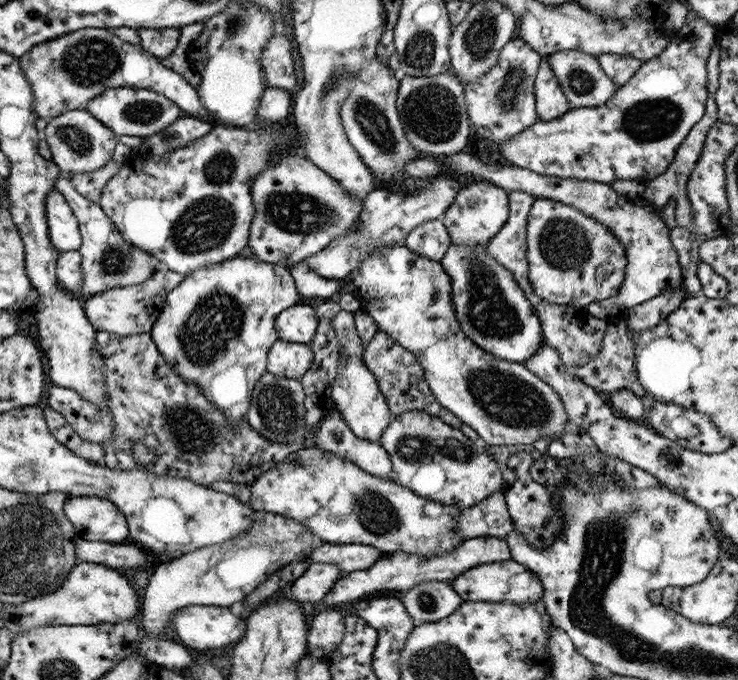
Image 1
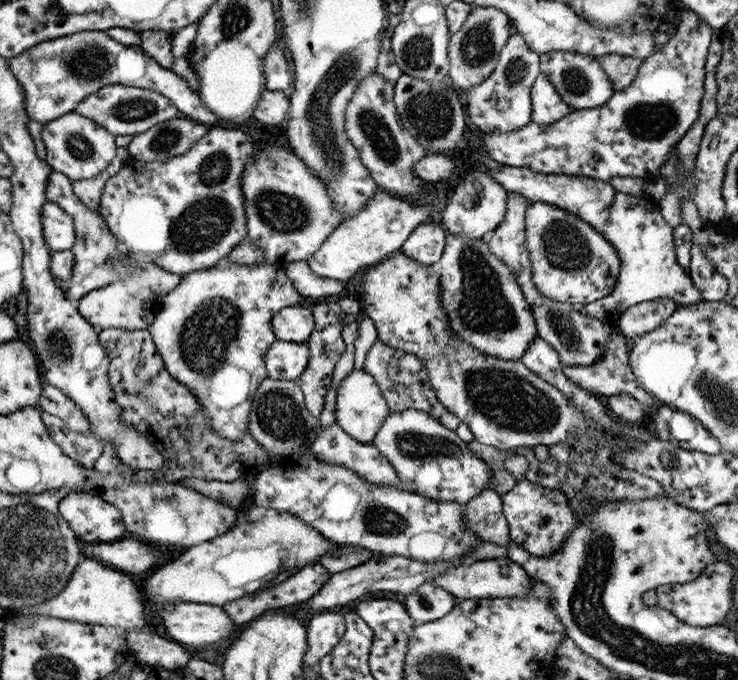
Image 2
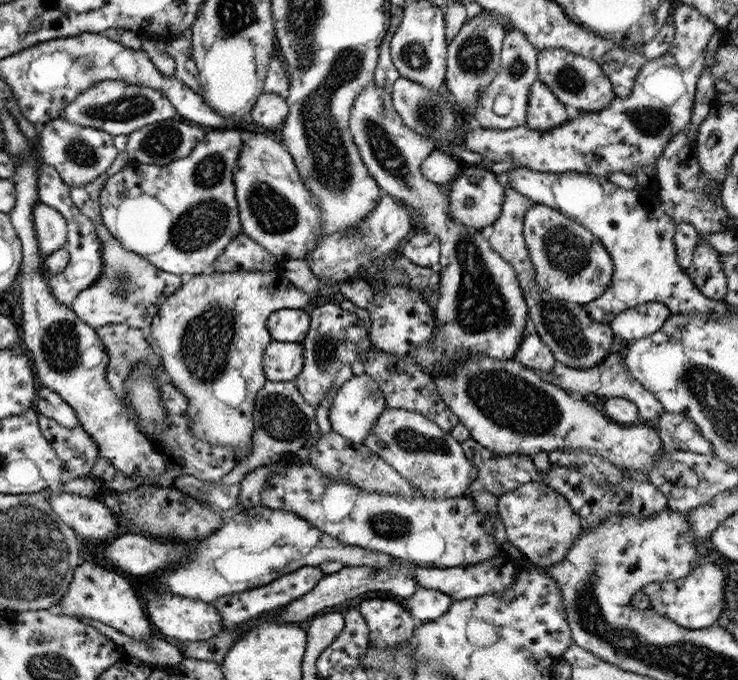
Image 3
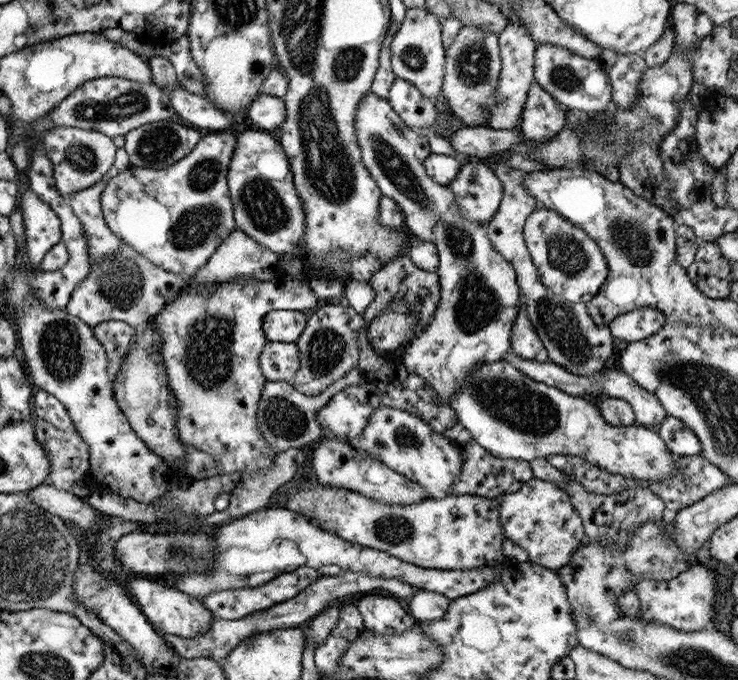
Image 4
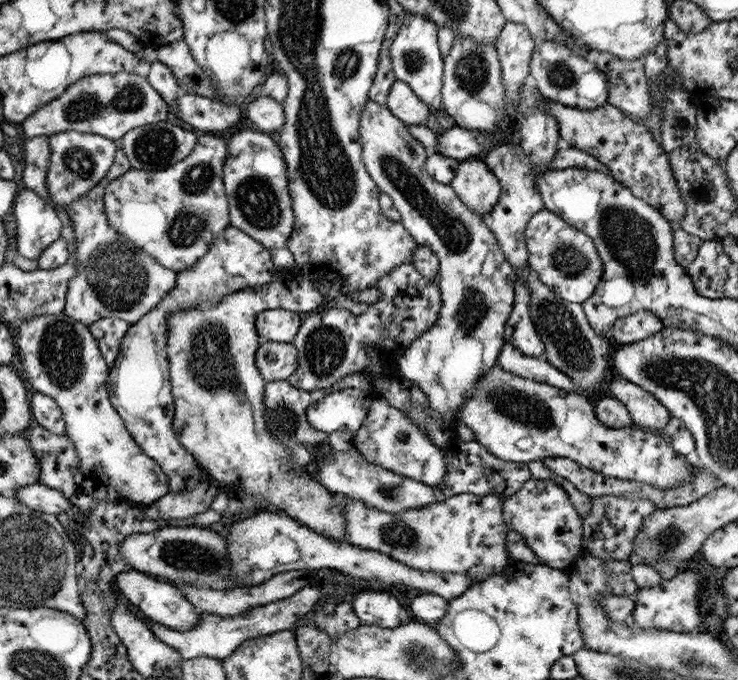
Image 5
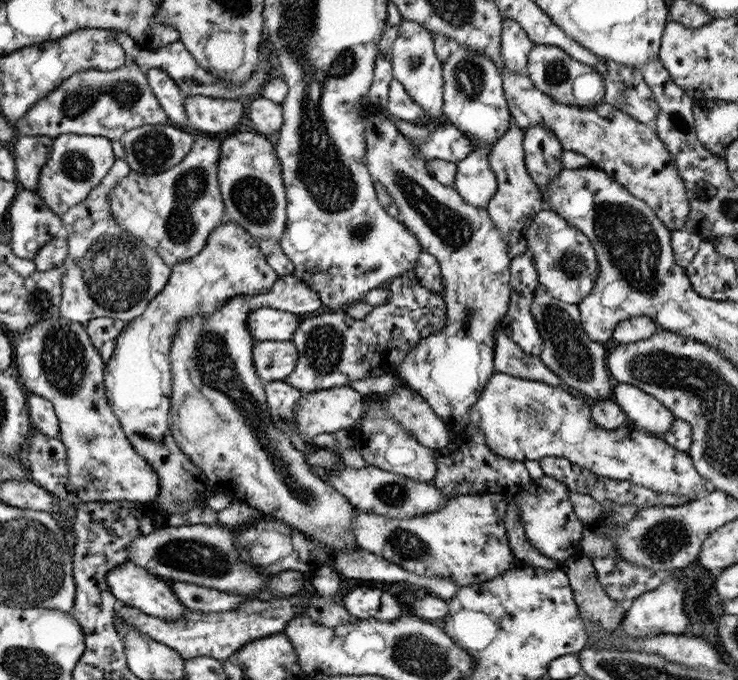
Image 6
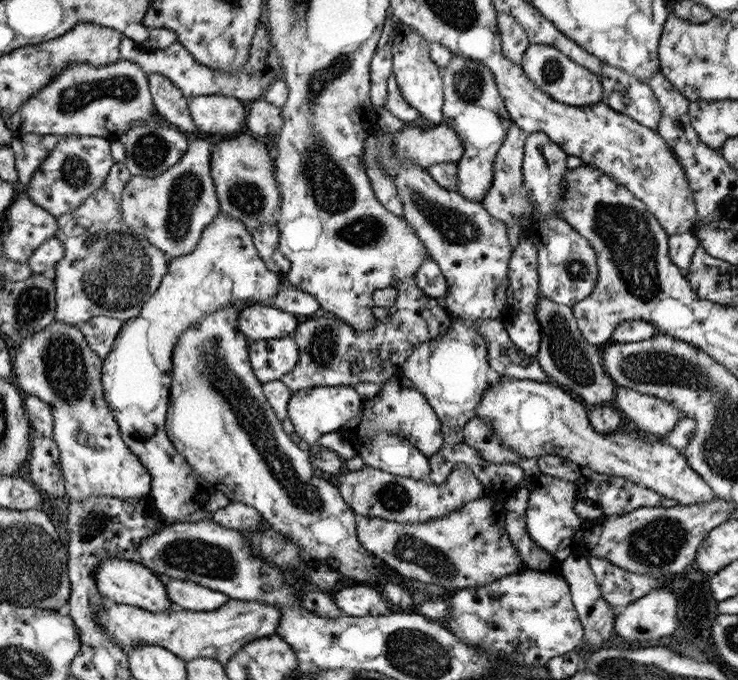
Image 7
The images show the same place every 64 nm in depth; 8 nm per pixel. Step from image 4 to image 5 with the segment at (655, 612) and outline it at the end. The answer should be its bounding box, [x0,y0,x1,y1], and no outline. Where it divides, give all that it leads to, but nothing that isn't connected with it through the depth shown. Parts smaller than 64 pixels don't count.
[633,570,701,632]

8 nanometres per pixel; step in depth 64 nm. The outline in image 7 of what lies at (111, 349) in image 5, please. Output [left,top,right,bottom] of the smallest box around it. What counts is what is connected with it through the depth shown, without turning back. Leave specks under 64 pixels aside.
[76,316,123,360]

